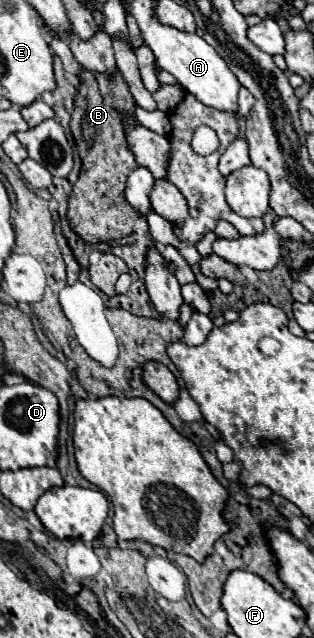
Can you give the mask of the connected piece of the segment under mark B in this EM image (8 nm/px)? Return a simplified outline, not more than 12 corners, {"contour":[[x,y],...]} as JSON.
{"contour":[[82,70],[70,128],[82,170],[68,202],[88,244],[146,234],[124,200],[138,166],[120,110],[120,72]]}

